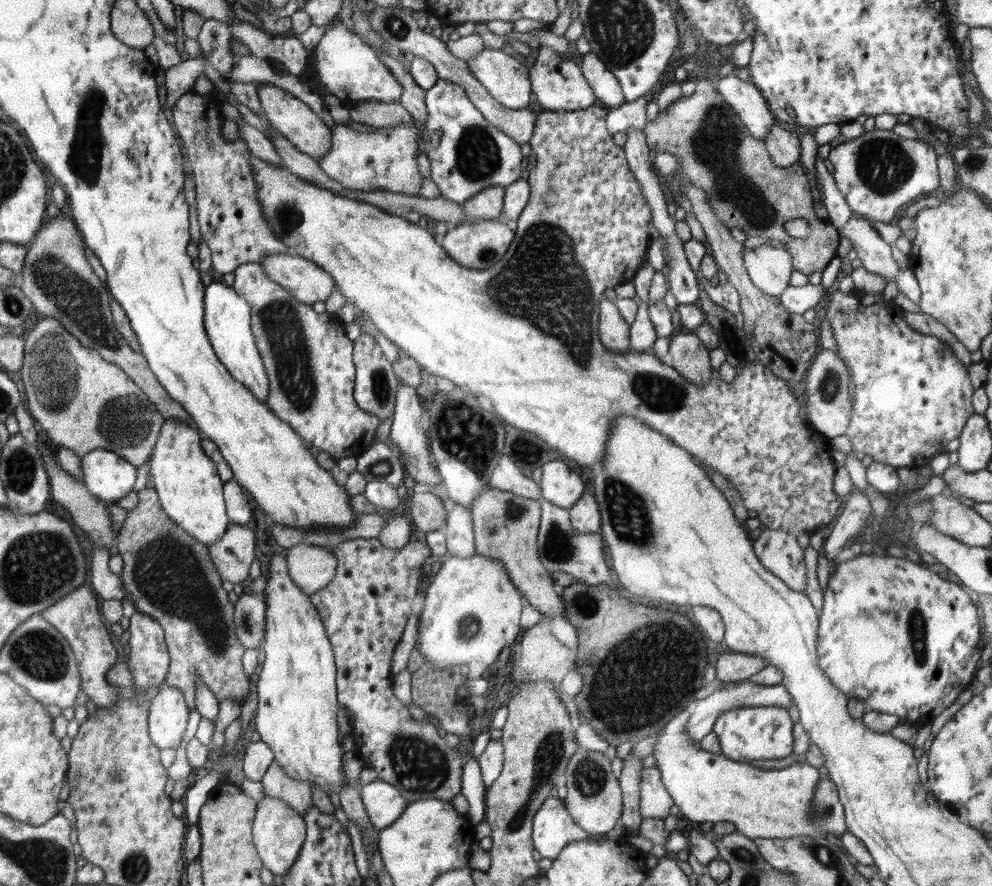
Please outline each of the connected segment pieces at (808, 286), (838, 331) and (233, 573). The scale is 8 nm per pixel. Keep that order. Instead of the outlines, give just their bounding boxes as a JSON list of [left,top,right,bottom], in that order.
[[779,282,828,315],[825,288,975,468],[208,523,256,584]]

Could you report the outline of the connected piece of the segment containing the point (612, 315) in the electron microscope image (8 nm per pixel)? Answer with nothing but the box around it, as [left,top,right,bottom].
[598,297,629,353]

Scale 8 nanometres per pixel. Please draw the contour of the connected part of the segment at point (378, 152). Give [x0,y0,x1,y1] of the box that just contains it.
[319,124,424,195]

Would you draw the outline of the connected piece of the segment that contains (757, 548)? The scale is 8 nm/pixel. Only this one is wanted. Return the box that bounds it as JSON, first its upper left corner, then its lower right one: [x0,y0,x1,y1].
[753,528,807,593]

